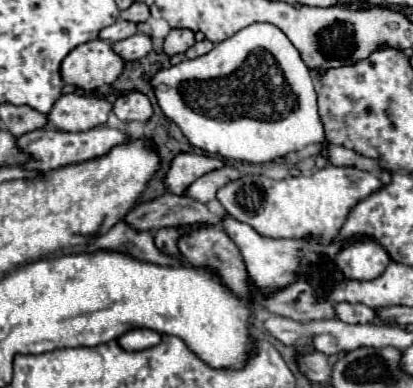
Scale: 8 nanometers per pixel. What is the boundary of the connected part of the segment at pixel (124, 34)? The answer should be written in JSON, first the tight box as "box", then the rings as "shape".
{"box":[100,20,136,42],"shape":[[[118,20],[118,22],[114,22],[112,26],[104,28],[104,30],[100,32],[100,38],[116,42],[116,40],[124,40],[124,38],[128,38],[128,36],[134,36],[134,34],[136,34],[136,24],[134,24],[134,22]]]}

